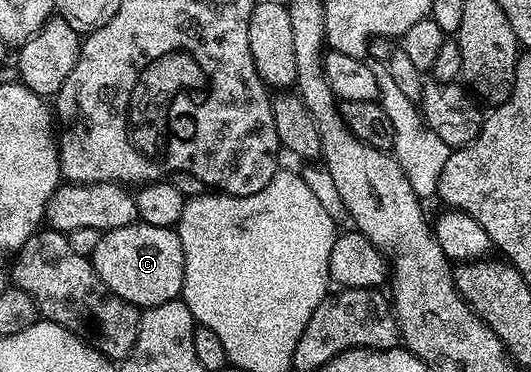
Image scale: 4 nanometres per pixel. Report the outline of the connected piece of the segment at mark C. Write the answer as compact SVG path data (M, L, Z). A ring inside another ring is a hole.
M143 223L118 227L101 232L98 247L91 255L92 266L96 274L106 283L108 290L141 310L154 307L158 303L177 300L184 292L184 252L180 237L175 228L150 227Z

